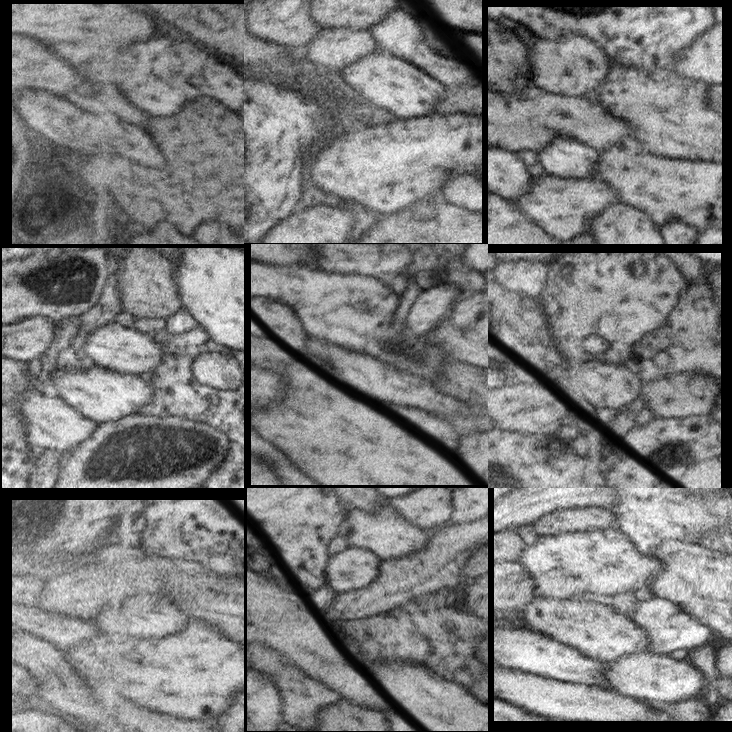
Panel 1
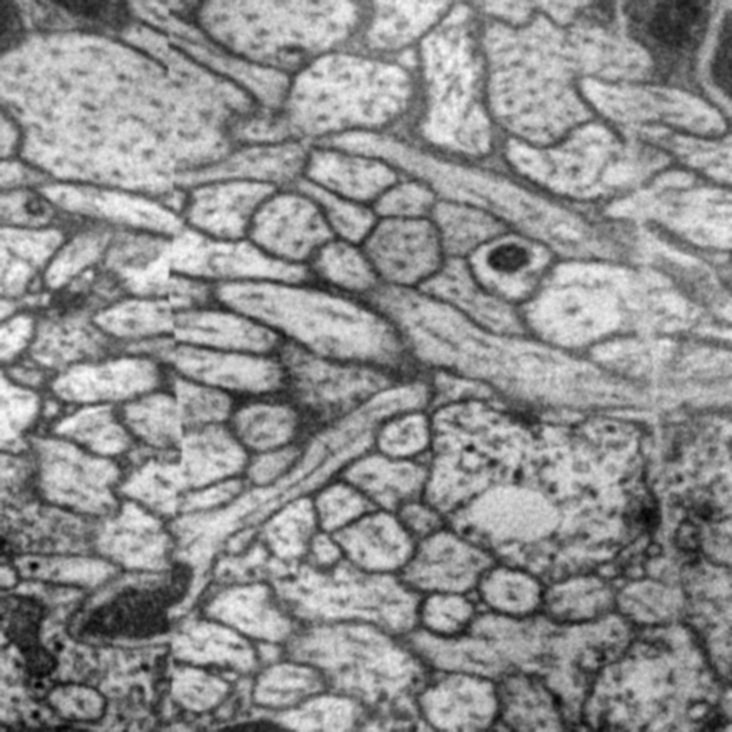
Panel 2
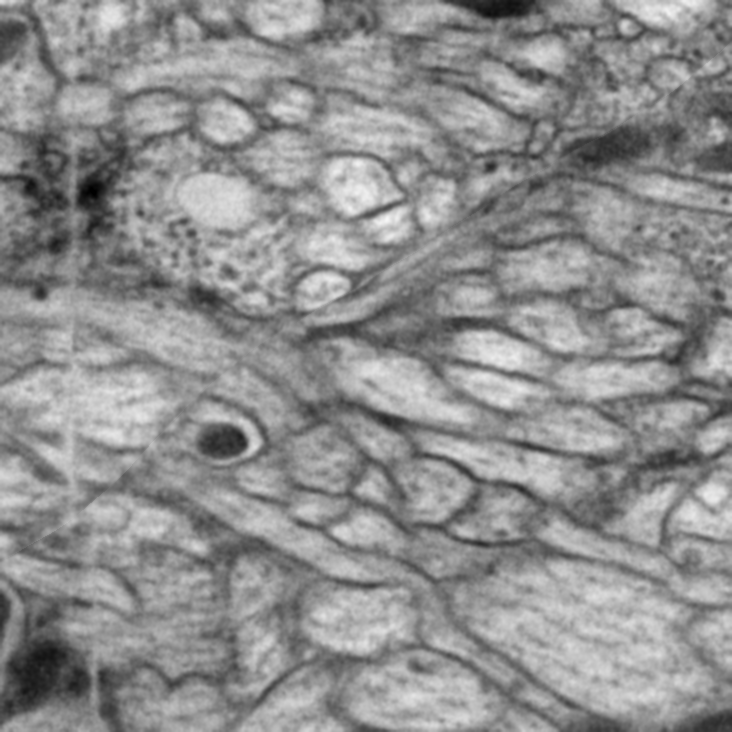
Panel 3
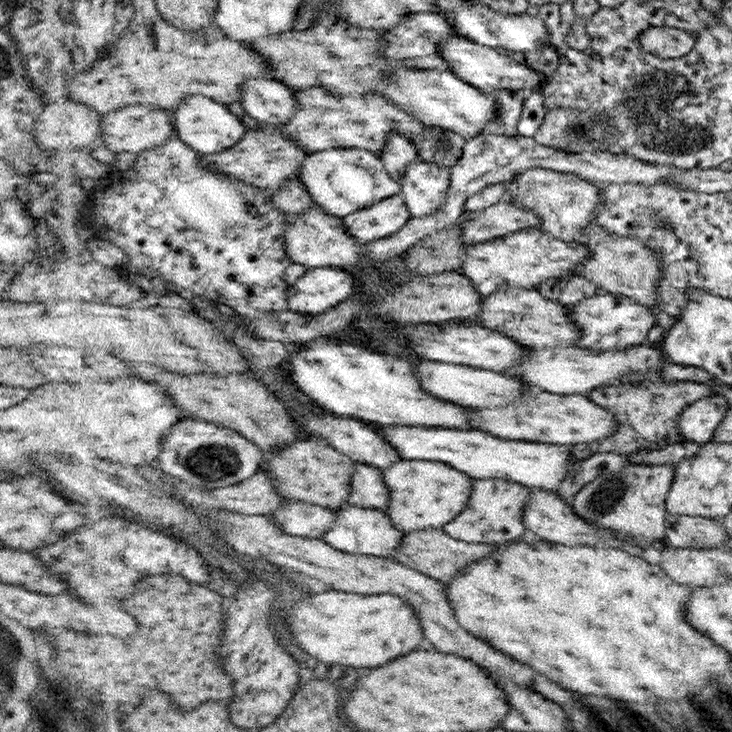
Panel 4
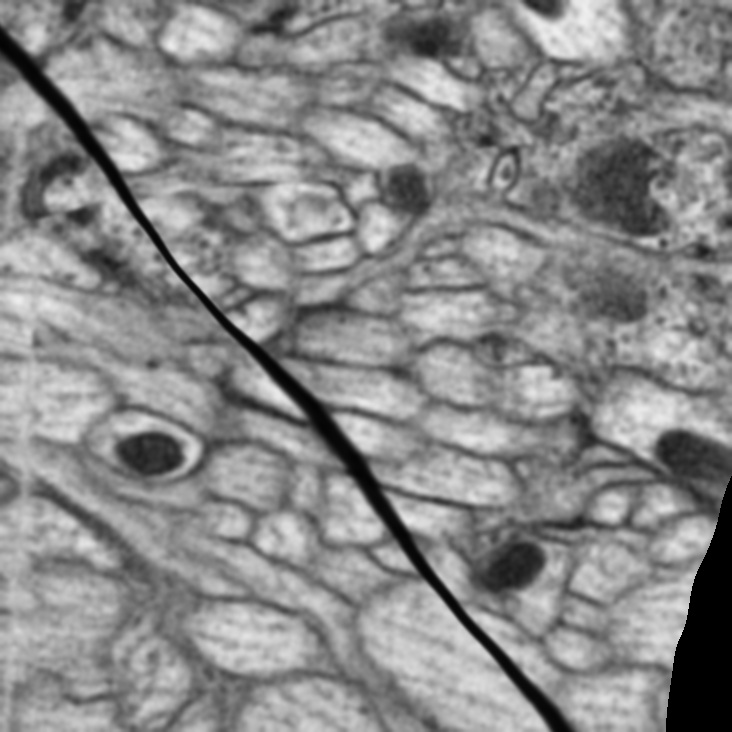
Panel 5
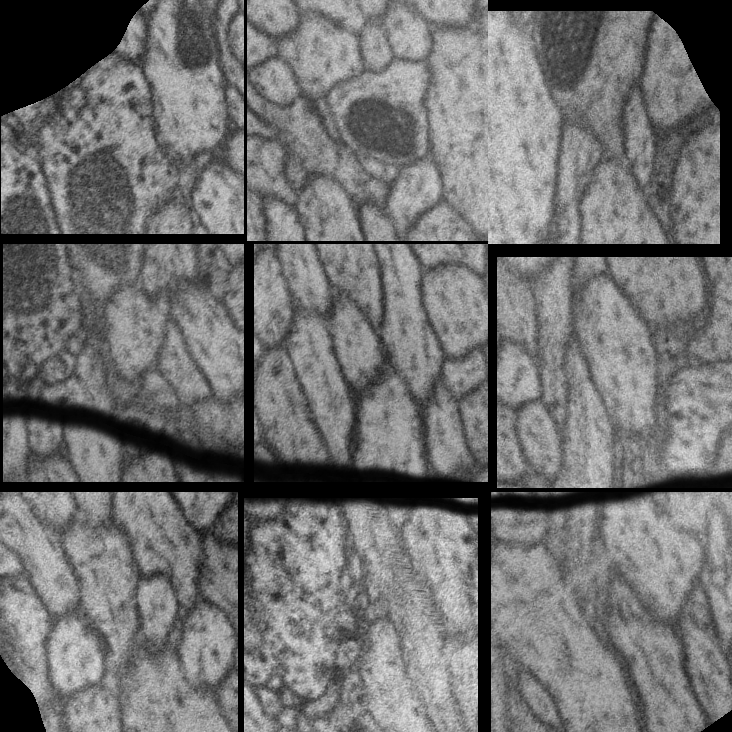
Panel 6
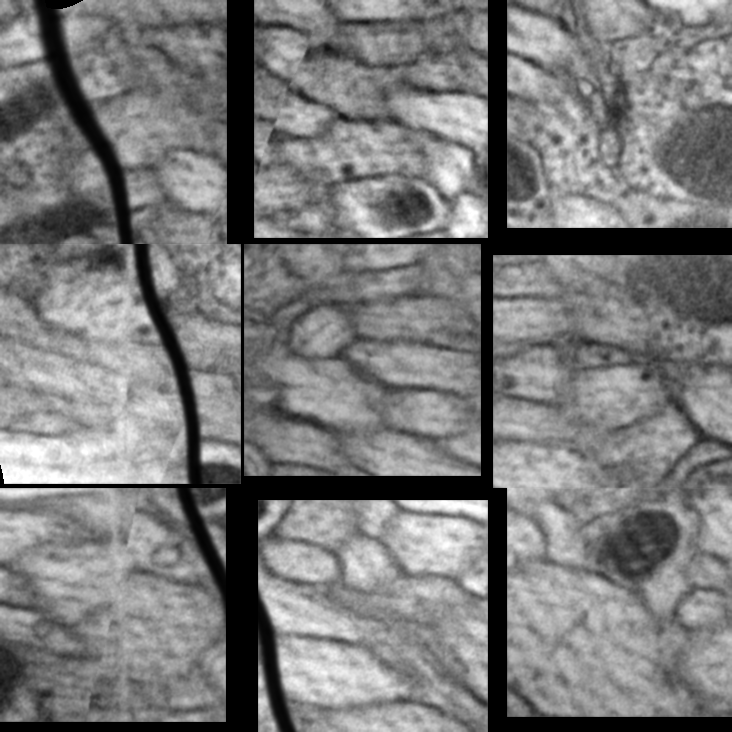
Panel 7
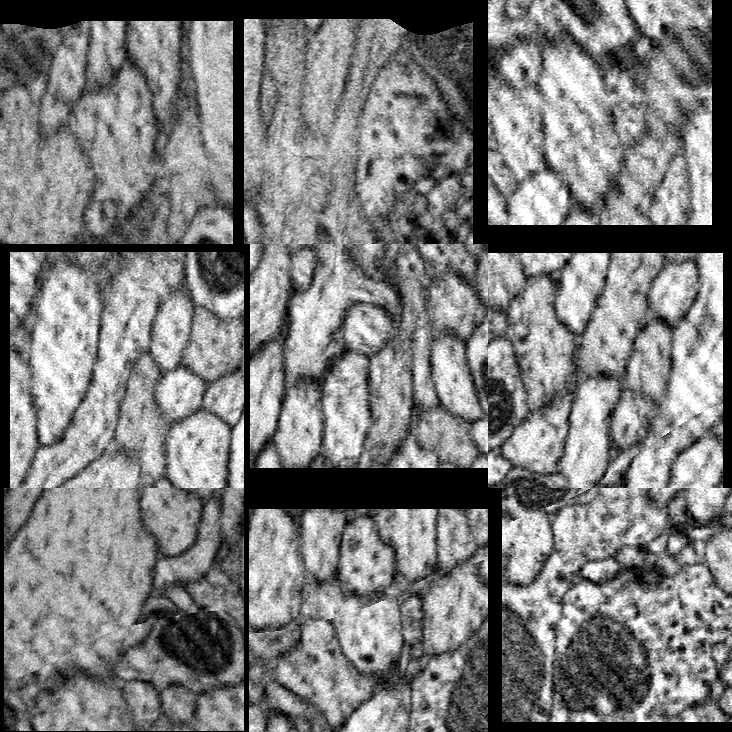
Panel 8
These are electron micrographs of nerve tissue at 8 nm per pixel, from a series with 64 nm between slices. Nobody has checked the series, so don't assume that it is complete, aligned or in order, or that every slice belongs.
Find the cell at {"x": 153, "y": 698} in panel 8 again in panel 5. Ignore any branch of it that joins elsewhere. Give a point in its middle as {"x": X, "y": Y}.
{"x": 575, "y": 650}

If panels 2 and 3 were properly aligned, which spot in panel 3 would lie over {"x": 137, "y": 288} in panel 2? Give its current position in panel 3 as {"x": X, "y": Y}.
{"x": 596, "y": 469}

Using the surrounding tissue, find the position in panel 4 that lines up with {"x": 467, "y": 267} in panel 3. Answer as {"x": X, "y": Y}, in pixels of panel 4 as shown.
{"x": 448, "y": 268}

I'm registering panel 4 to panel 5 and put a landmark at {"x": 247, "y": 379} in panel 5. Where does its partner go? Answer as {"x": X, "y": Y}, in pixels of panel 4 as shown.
{"x": 291, "y": 376}

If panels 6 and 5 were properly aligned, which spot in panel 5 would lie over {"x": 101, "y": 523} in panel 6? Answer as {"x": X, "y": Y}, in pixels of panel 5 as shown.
{"x": 277, "y": 115}

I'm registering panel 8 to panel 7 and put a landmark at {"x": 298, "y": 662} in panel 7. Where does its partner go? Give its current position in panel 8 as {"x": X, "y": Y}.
{"x": 70, "y": 341}

